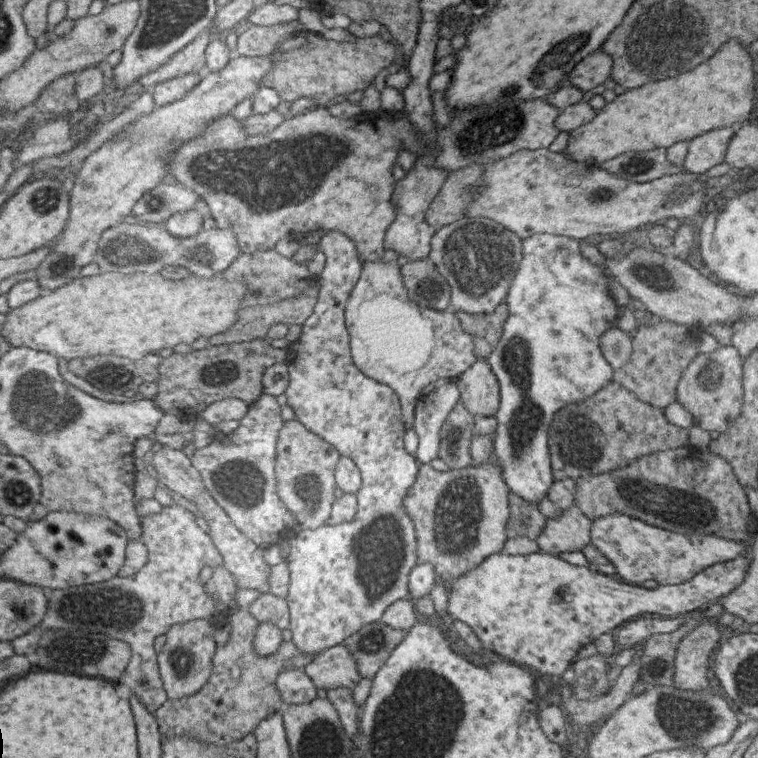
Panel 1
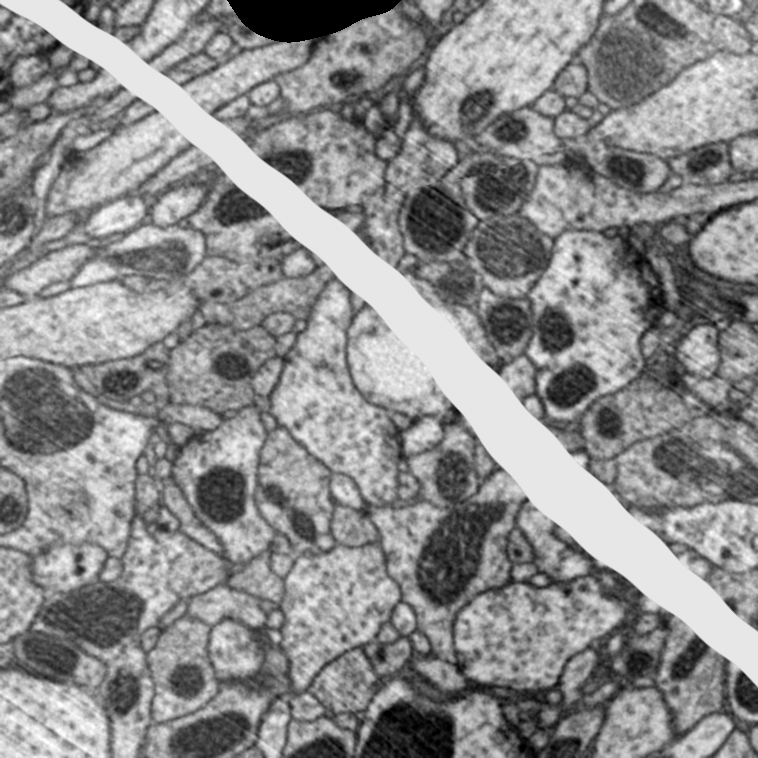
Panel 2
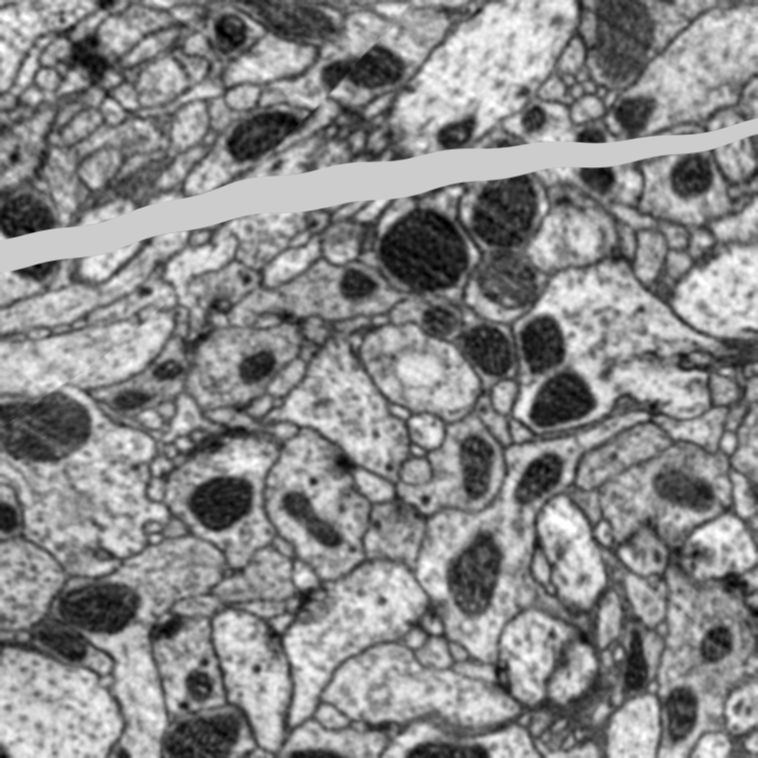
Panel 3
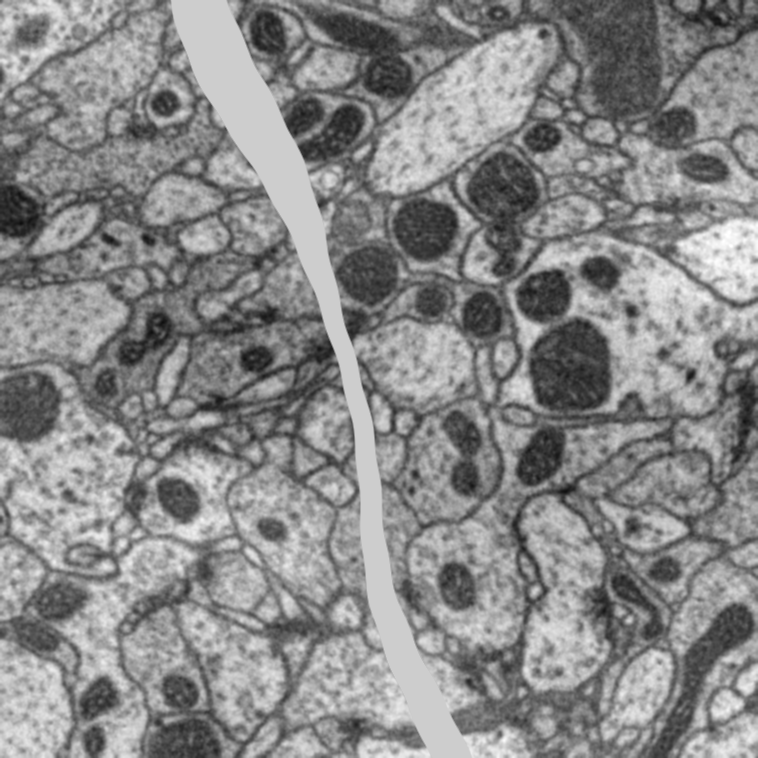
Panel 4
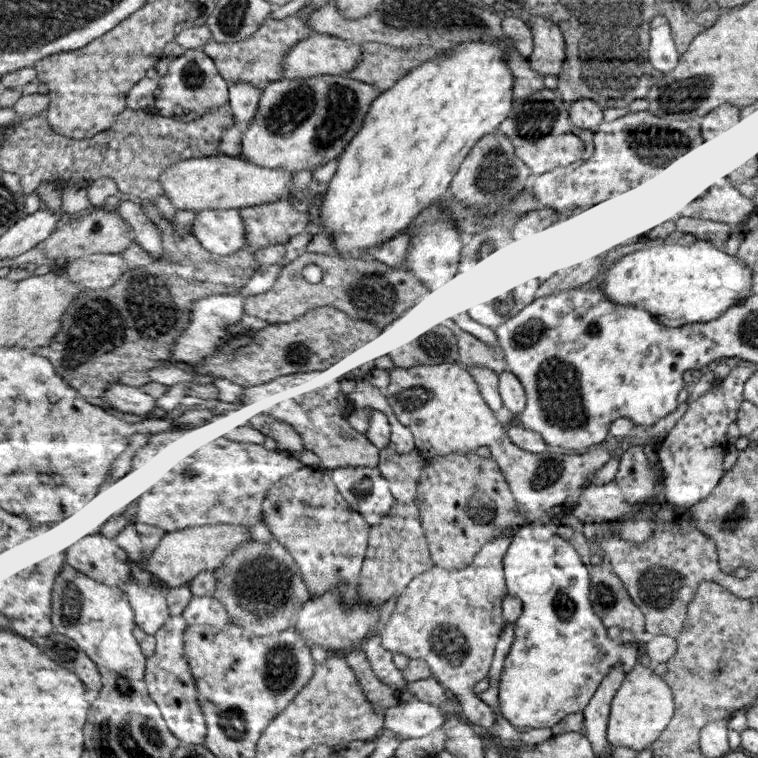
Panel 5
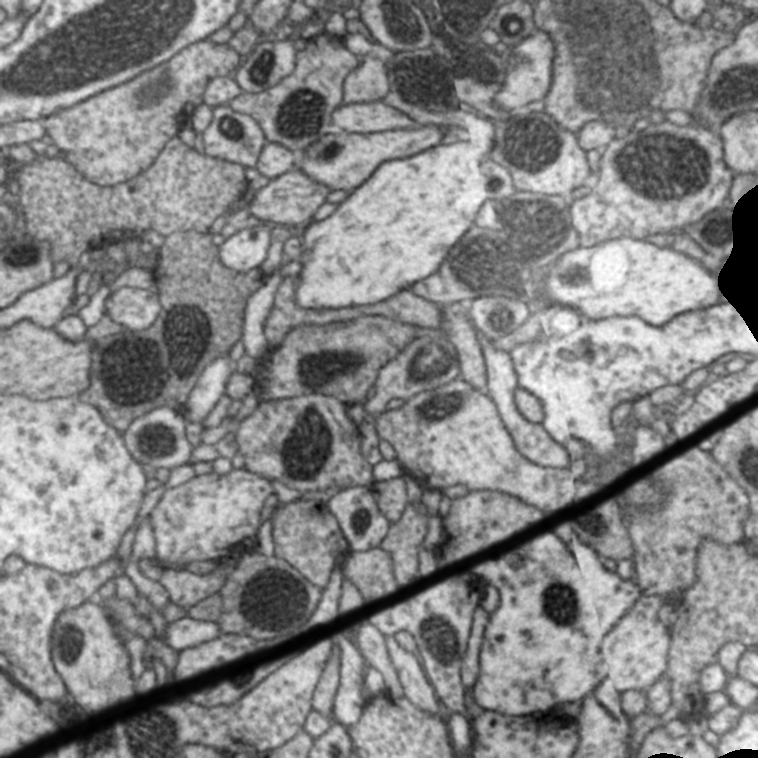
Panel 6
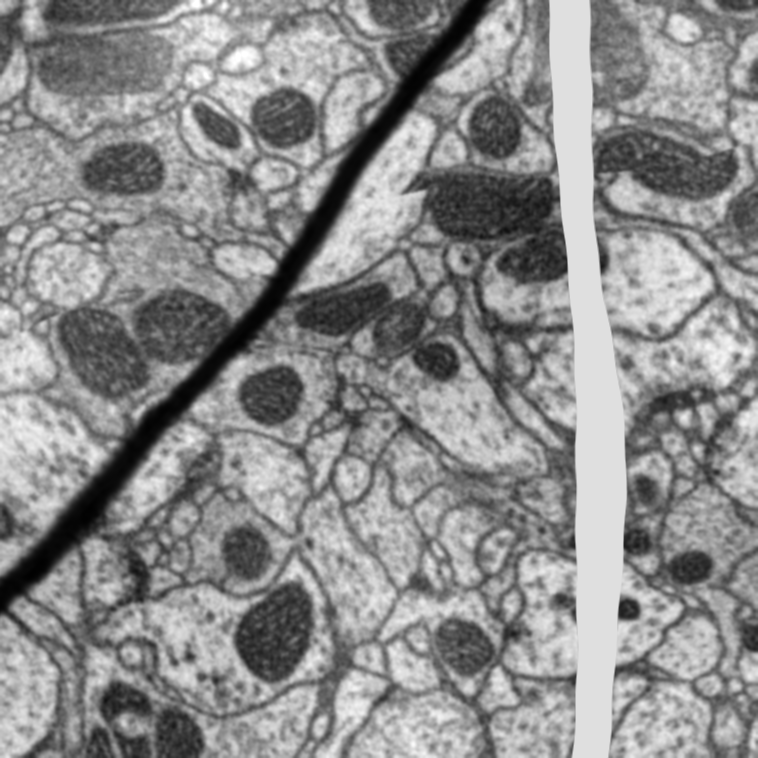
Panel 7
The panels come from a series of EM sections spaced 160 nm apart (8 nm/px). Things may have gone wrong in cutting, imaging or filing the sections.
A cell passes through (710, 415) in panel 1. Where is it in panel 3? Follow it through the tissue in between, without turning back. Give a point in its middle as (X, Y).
(724, 392)

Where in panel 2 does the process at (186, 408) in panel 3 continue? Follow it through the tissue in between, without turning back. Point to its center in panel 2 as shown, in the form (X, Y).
(203, 420)

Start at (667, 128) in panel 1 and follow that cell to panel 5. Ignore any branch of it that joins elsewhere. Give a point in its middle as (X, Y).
(734, 64)

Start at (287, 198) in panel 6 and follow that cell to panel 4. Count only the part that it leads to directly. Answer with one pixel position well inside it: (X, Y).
(177, 197)

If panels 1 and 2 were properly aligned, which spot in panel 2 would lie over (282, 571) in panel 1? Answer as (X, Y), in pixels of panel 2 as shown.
(283, 580)

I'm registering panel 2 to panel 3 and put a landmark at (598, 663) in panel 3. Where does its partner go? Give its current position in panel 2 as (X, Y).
(578, 655)

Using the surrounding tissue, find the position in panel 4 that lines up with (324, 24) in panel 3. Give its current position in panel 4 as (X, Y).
(355, 27)

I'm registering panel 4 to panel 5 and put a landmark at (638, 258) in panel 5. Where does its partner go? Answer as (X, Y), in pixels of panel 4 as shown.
(665, 237)

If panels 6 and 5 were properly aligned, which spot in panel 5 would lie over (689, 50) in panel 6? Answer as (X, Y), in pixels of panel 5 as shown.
(664, 45)

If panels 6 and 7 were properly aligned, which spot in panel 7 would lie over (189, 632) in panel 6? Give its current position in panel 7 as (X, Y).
(161, 581)

